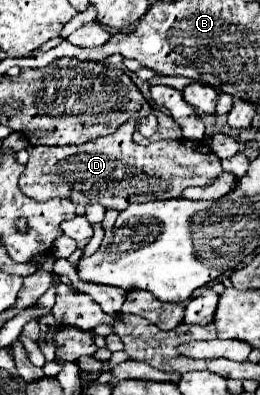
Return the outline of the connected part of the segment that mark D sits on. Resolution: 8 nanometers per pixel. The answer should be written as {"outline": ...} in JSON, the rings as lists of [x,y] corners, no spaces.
{"outline":[[[125,122],[111,136],[81,146],[29,146],[29,162],[19,178],[19,188],[33,200],[69,198],[75,204],[101,204],[125,210],[129,204],[179,198],[189,186],[209,186],[223,172],[221,160],[205,142],[159,140],[139,146],[131,140],[135,126]]]}

